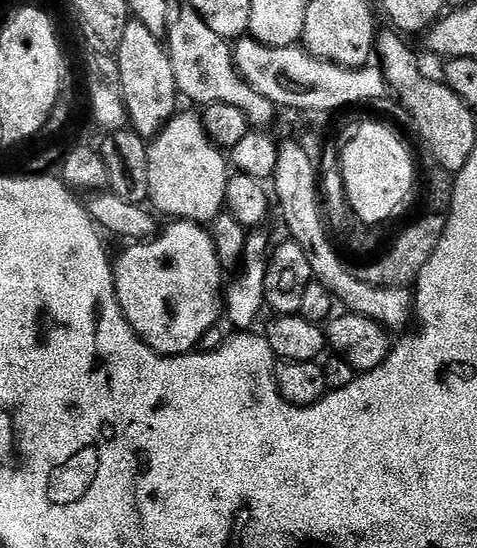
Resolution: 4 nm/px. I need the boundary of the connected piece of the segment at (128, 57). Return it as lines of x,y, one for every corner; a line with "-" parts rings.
130,18
124,26
116,61
118,61
116,80
121,85
129,127
143,138
157,136
166,121
175,115
174,96
176,97
178,92
170,65
170,54
166,51
165,43
159,36
152,34
148,26

